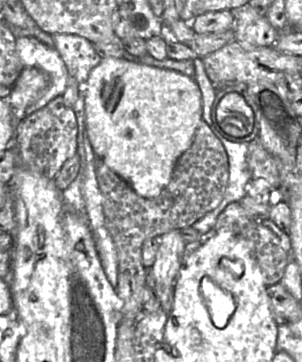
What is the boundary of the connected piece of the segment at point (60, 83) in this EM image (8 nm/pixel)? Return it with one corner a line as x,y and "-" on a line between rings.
30,38
36,47
37,68
48,73
50,86
47,92
25,110
25,116
31,115
47,102
63,95
67,86
68,70
55,47
49,47
37,39

